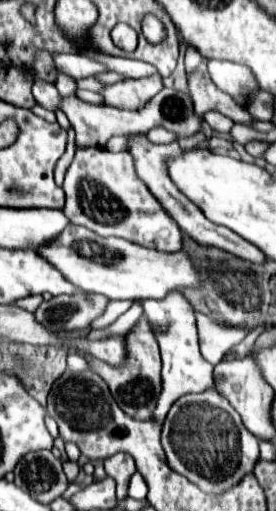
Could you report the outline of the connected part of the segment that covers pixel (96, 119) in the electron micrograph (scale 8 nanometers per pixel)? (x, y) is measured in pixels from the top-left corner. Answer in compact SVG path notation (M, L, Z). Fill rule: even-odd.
M35 80L33 96L35 96L37 104L41 104L43 108L47 108L47 110L61 108L65 112L65 116L69 118L69 122L77 134L77 146L79 148L87 148L87 146L101 146L103 148L111 136L147 134L149 130L153 130L157 126L173 132L177 138L191 138L191 136L201 132L201 124L203 124L203 118L197 116L193 110L195 106L193 106L189 92L177 92L173 88L163 88L155 98L151 98L151 102L147 102L139 110L119 110L115 106L95 106L95 104L87 104L87 102L79 100L77 96L61 98L57 94L57 88L45 80Z

